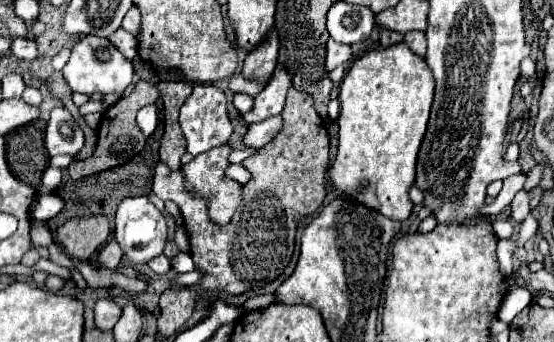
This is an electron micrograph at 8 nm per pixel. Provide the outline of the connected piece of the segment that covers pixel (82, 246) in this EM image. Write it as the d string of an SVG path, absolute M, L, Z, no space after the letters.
M75 218L65 222L57 230L57 242L71 258L89 260L89 256L105 244L109 236L109 220L99 218Z

